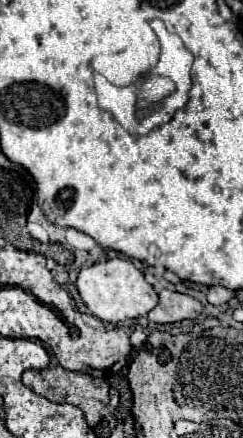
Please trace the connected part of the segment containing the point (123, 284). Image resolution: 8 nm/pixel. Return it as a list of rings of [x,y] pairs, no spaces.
[[[112,258],[112,260],[96,262],[90,268],[82,268],[76,280],[76,288],[86,308],[96,318],[112,324],[124,322],[126,318],[132,320],[138,316],[146,316],[158,304],[158,294],[144,280],[144,274],[130,260],[122,260],[122,258]]]

